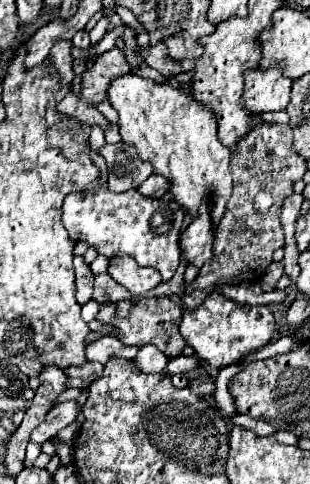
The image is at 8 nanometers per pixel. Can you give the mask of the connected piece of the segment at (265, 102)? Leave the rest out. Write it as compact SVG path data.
M250 69L246 71L244 103L252 113L280 111L290 101L292 81L282 75L282 69Z

